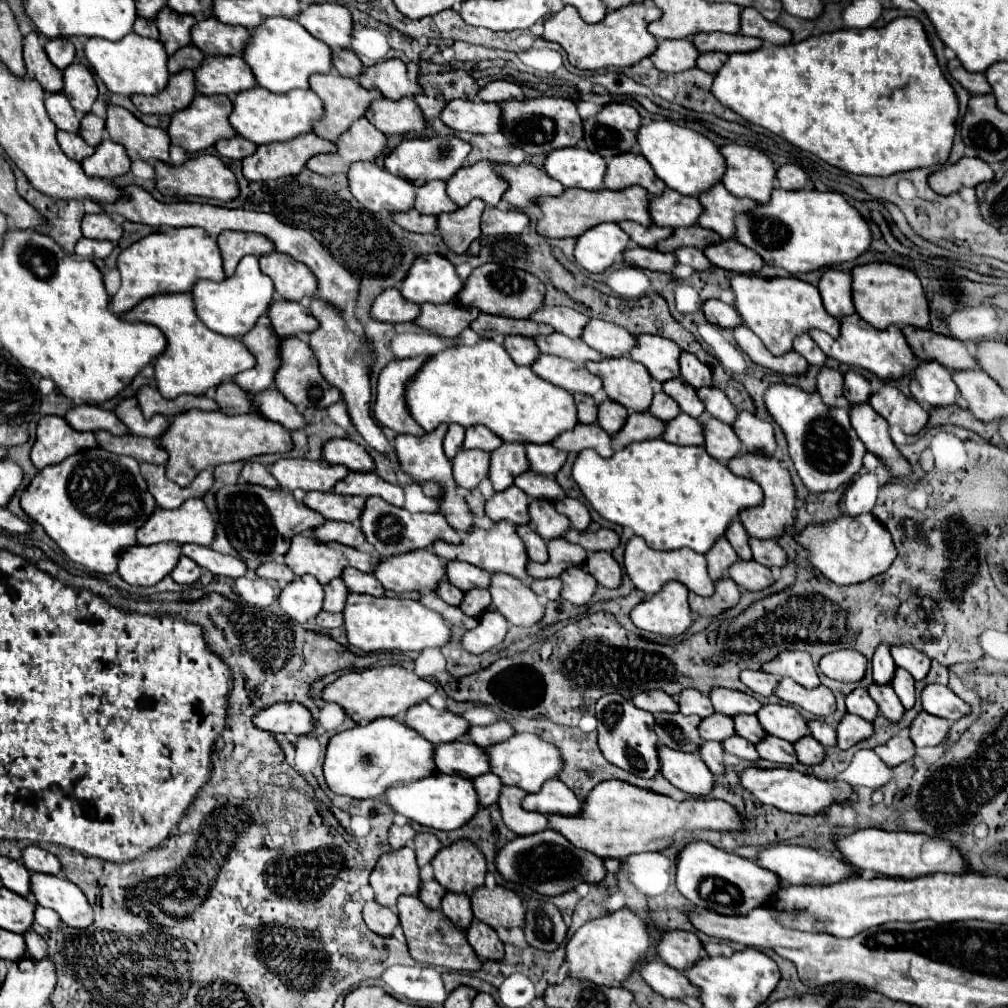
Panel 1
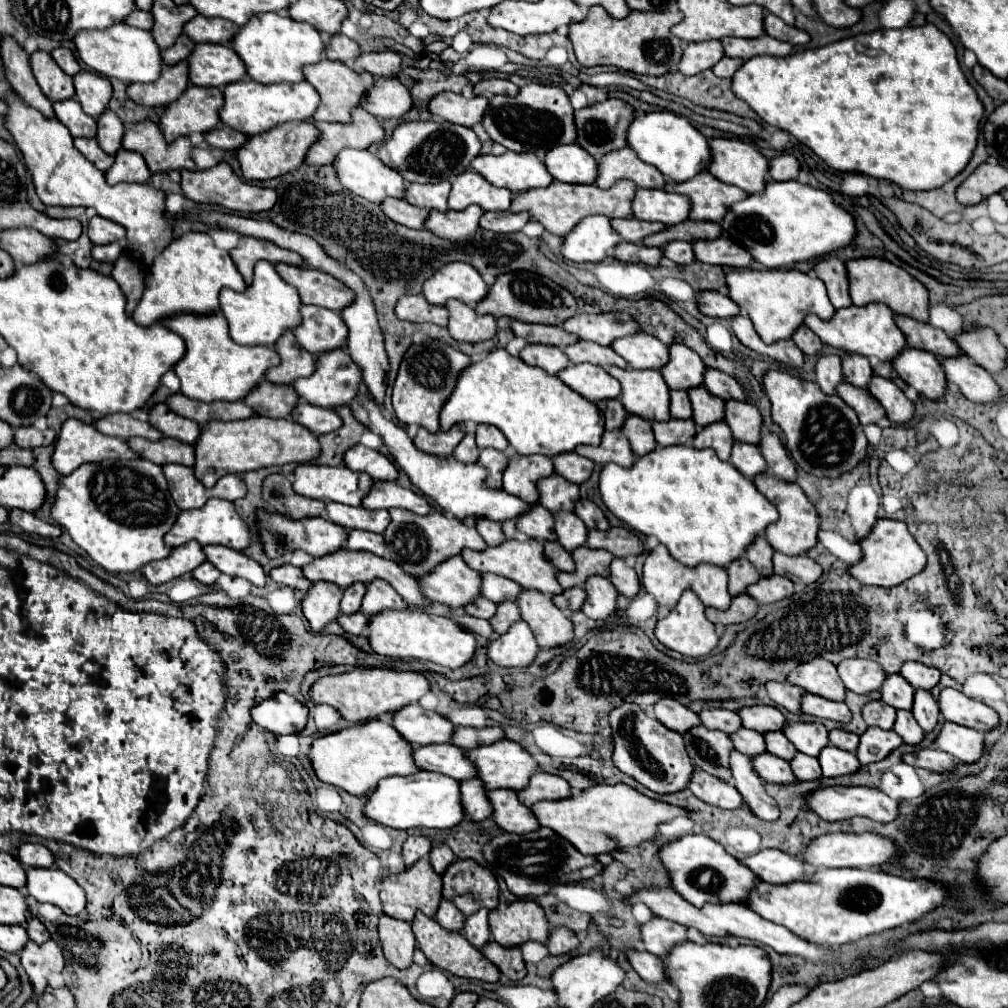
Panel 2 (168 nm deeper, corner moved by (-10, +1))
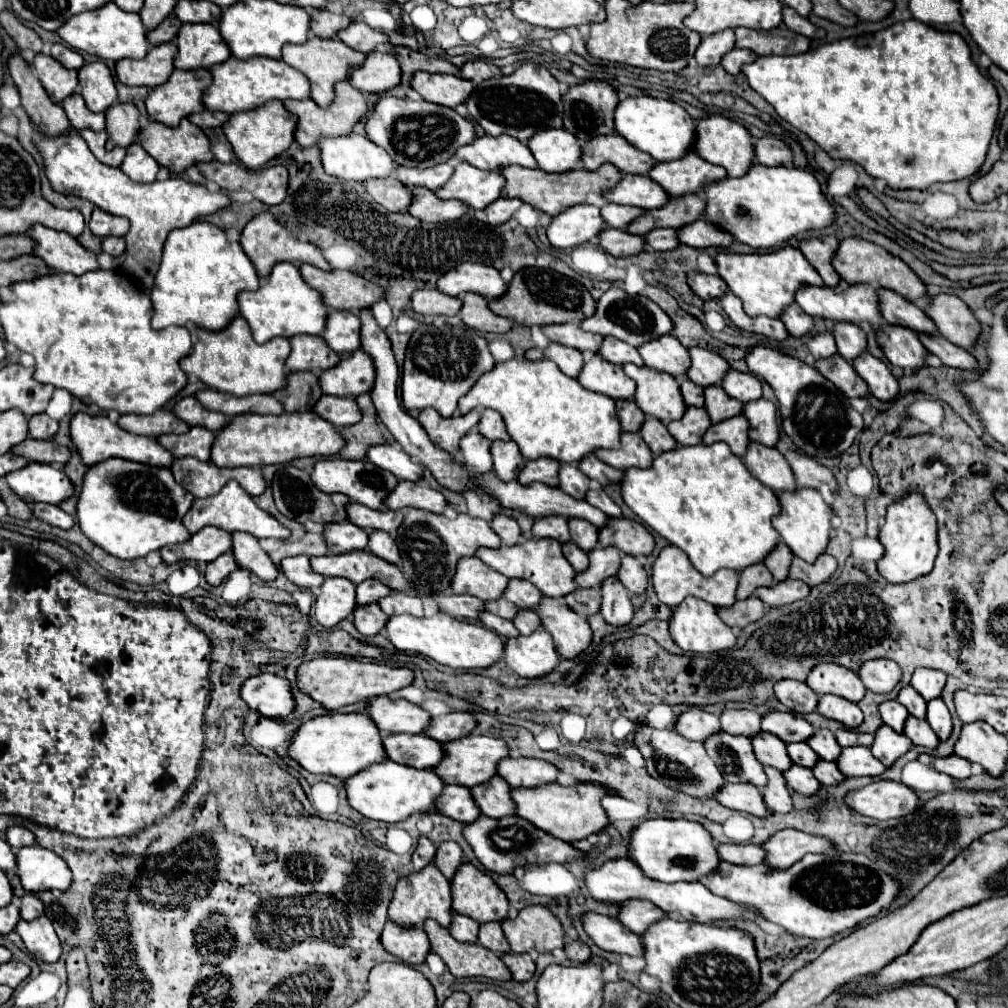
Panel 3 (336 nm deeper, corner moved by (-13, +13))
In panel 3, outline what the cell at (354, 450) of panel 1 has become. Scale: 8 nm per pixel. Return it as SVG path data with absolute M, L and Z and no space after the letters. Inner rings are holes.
M391 444L371 446L367 450L367 458L375 466L381 466L383 470L393 472L399 480L409 480L409 482L423 480L423 466L413 462L409 454L405 454L403 450L391 446Z

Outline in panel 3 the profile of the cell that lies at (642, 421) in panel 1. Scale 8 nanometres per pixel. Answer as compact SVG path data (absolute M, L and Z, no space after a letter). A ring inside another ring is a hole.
M687 408L681 420L667 424L667 430L681 446L697 446L701 444L701 438L709 426L711 420L705 408Z

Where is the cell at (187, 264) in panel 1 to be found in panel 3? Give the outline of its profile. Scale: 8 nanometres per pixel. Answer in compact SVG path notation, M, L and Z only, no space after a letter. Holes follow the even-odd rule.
M205 220L193 222L187 228L177 228L169 234L163 250L163 260L159 266L159 272L155 276L155 286L151 290L151 300L153 300L153 328L161 330L167 326L195 326L201 330L217 332L223 330L231 318L237 316L237 294L243 290L257 290L259 288L259 276L245 252L241 250L239 242L229 242L227 234Z

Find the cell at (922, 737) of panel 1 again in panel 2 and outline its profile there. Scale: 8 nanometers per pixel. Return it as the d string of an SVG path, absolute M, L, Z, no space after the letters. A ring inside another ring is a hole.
M944 722L932 746L936 750L952 754L960 762L972 764L980 758L984 750L984 734L958 726L954 722Z

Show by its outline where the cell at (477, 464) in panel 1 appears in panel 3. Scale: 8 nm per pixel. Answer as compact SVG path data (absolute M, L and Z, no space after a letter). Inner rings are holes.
M513 440L493 442L491 444L491 456L493 456L493 462L495 462L495 474L503 482L517 480L521 466L525 466L525 458L521 456L521 452L519 452L519 448L515 446Z

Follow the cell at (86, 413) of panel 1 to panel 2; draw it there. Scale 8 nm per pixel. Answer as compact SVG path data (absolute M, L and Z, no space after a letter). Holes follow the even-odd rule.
M108 414L98 420L94 420L94 428L100 430L106 436L116 436L116 438L130 438L130 436L142 436L148 440L158 440L162 434L152 428L148 422L140 422L132 418L130 414Z

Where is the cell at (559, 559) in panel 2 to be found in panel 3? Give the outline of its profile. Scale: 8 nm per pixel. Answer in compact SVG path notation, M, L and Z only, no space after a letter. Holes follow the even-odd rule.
M567 542L567 544L563 546L563 554L565 554L565 558L569 560L569 564L571 564L577 572L583 572L583 570L589 566L587 554L585 554L577 544L573 544L573 542Z

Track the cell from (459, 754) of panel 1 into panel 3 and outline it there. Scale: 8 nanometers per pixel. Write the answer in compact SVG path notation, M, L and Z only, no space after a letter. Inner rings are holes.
M383 734L389 760L413 768L433 768L441 762L441 744L425 734Z

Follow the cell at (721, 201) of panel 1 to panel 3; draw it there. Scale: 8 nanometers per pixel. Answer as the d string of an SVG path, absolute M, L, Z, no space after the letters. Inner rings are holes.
M687 152L683 158L657 162L647 176L657 182L669 196L683 196L699 192L705 182L725 178L727 172L721 166L705 162L695 152Z

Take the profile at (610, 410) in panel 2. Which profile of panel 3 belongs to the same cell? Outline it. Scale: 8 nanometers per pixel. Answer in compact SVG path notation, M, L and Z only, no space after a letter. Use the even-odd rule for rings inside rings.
M617 400L615 406L617 406L617 416L619 416L623 430L625 432L639 432L645 422L645 414L637 408L637 404L633 400Z

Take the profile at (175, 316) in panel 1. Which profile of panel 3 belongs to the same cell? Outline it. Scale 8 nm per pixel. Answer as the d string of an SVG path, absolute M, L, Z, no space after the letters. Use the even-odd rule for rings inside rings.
M241 316L233 318L233 322L221 332L197 330L197 334L199 342L193 346L193 352L181 360L185 374L197 376L207 386L233 396L273 394L287 386L287 376L291 372L285 366L285 360L291 354L289 340L273 338L267 344L257 344L249 334L249 324Z

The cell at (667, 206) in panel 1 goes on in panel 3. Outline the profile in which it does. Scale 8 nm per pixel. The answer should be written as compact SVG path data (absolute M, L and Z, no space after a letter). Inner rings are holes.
M621 174L617 186L609 192L603 192L603 196L607 202L639 206L645 210L661 208L669 200L661 186L657 186L651 178L639 174Z

